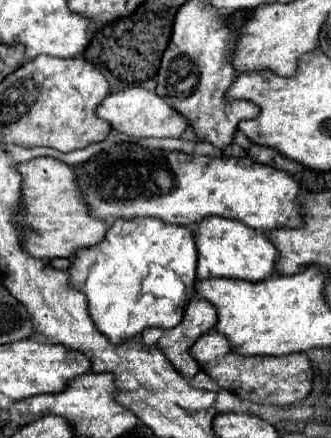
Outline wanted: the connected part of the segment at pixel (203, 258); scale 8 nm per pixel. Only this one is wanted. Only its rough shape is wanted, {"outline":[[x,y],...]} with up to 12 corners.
{"outline":[[211,216],[195,228],[197,278],[259,282],[279,252],[261,230]]}

